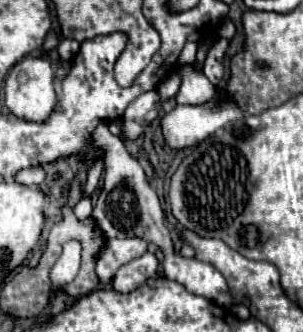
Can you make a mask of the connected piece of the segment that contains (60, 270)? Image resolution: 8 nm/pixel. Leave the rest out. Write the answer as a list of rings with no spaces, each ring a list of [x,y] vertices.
[[[68,241],[64,245],[64,251],[60,255],[60,259],[56,261],[56,265],[52,267],[50,279],[54,285],[64,285],[68,281],[72,281],[78,275],[80,269],[80,243],[78,241]]]

